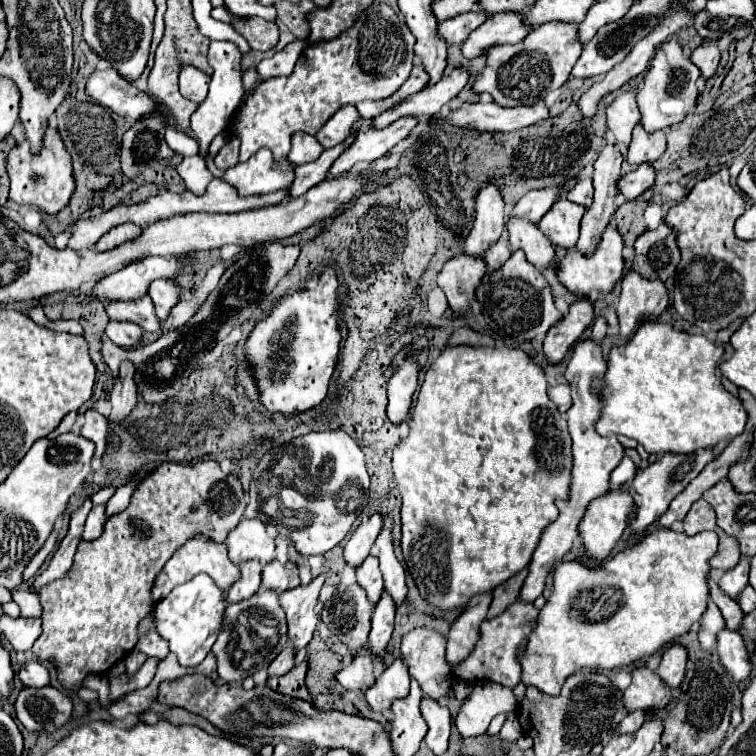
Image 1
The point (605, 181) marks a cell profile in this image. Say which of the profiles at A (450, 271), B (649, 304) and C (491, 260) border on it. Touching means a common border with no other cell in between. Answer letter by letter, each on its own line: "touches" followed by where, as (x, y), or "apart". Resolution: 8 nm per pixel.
A: apart
B: apart
C: apart

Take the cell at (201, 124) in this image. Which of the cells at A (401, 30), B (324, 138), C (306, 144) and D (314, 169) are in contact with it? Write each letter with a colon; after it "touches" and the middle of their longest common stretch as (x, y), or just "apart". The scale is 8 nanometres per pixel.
A: touches (232, 117)
B: apart
C: apart
D: apart

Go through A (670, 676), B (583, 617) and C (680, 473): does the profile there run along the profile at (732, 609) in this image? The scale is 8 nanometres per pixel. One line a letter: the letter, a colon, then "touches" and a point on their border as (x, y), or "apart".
A: apart
B: touches (708, 588)
C: apart

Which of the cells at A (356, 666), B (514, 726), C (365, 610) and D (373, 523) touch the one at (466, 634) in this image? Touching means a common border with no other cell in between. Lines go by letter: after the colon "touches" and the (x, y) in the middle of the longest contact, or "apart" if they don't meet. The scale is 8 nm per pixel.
A: apart
B: apart
C: apart
D: apart

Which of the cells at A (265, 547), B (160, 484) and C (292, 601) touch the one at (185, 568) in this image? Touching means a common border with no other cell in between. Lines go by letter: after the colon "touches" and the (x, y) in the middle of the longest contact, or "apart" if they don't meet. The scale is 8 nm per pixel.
A: touches (228, 555)
B: touches (173, 553)
C: apart

